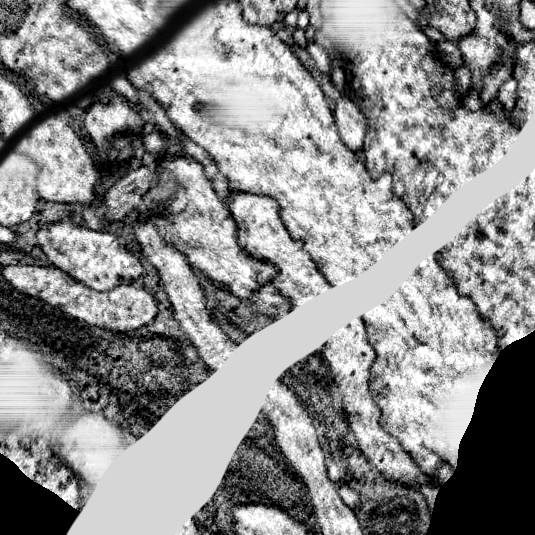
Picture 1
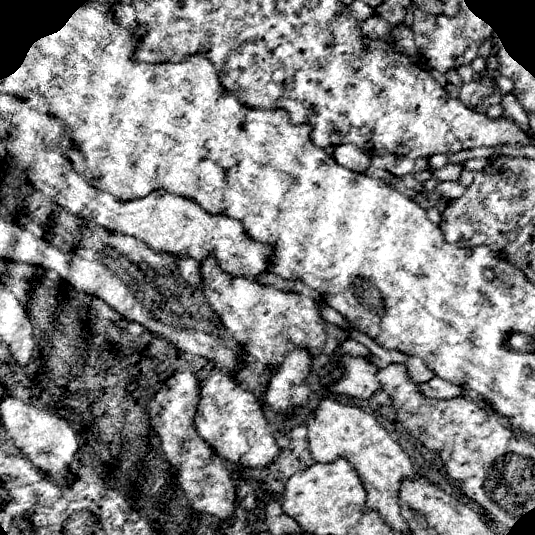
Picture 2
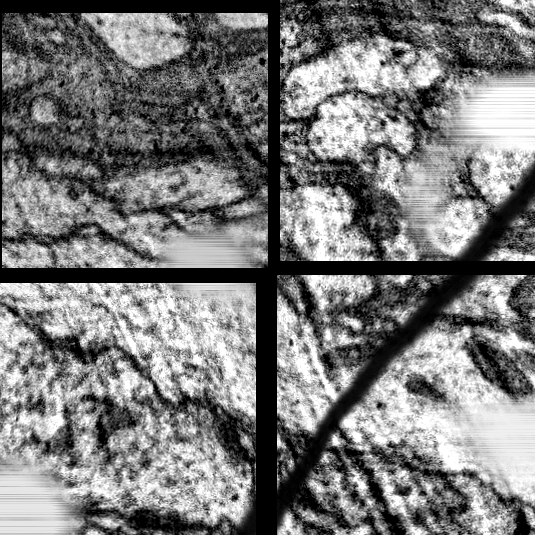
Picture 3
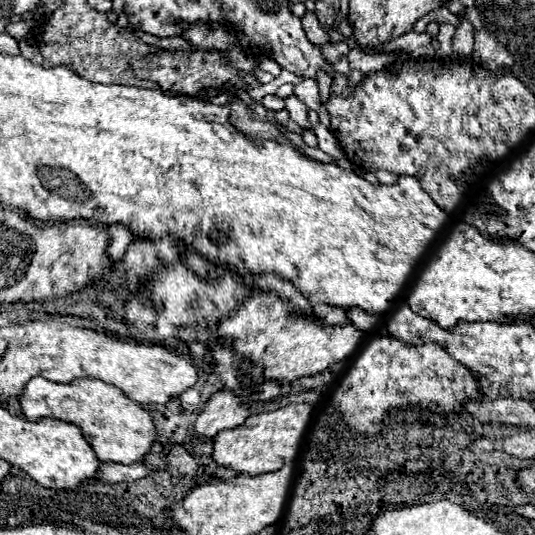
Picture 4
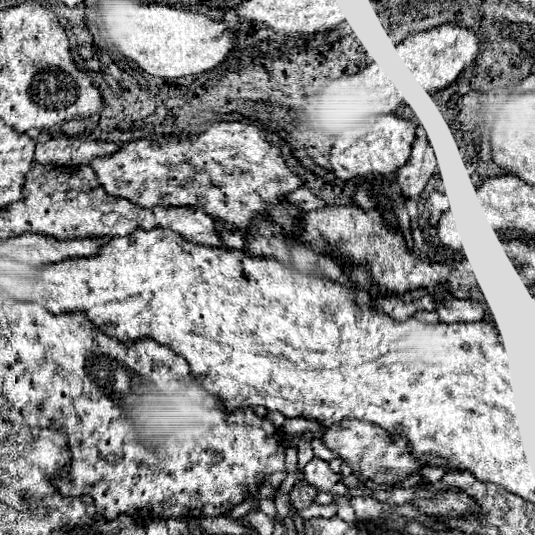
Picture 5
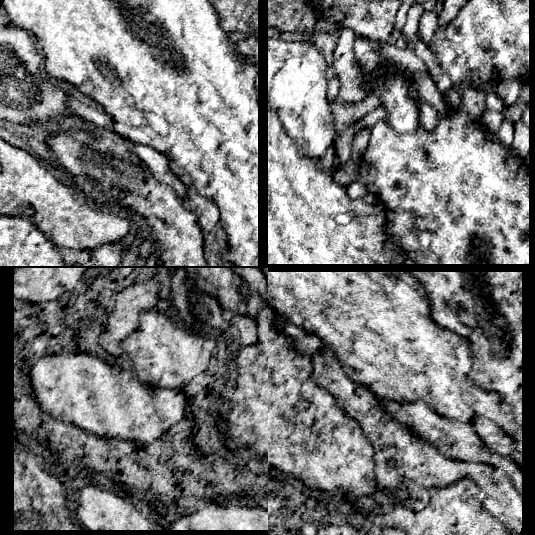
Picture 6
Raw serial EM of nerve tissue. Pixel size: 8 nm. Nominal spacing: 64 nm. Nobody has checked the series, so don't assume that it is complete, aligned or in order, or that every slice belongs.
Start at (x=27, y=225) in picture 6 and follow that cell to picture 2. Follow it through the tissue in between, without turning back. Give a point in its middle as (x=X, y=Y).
(x=329, y=499)

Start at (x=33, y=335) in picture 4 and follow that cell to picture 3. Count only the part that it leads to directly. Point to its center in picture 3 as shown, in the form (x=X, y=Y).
(x=464, y=231)

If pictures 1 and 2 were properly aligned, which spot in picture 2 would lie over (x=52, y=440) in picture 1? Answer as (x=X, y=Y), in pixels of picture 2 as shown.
(x=52, y=474)

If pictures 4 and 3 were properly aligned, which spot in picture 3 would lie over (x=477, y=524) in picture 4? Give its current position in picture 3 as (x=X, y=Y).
(x=115, y=39)

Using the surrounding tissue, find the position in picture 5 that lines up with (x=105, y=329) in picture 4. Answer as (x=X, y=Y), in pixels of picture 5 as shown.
(x=524, y=240)

